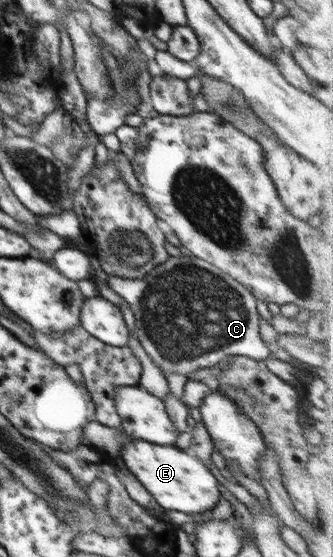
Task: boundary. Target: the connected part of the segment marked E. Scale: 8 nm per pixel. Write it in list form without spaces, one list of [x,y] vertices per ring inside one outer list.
[[[133,439],[119,454],[126,468],[142,482],[142,486],[146,486],[146,490],[156,498],[162,510],[178,511],[189,515],[202,514],[206,510],[212,510],[222,497],[218,480],[192,450],[182,450],[176,446],[160,446]]]

